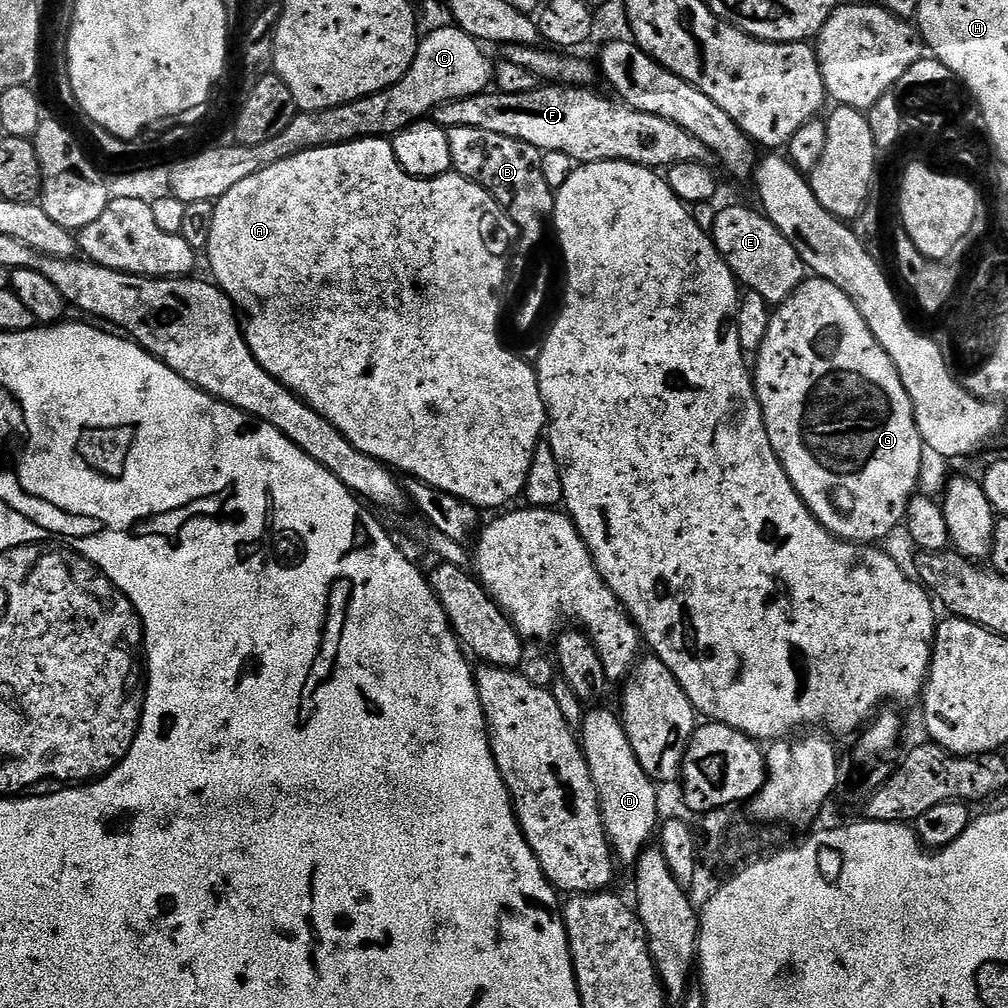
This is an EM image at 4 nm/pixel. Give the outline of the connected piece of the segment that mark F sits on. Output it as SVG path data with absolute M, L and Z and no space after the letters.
M537 86L530 92L485 90L476 96L438 105L430 119L445 130L490 130L490 134L521 140L544 154L561 152L580 164L625 160L643 168L664 170L682 162L708 164L713 159L712 151L682 130L682 126L661 116L634 110L615 99L607 100L590 89L588 86Z

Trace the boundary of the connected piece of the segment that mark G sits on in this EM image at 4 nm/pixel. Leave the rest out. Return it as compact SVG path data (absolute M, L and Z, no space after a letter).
M819 278L805 279L804 283L798 285L792 295L786 297L771 313L765 340L759 351L755 353L754 359L756 359L756 368L754 364L756 397L764 415L764 425L768 431L770 446L779 458L780 465L786 470L794 490L803 498L804 505L810 509L816 521L827 532L833 532L842 540L851 540L857 544L884 542L880 540L886 539L896 527L900 528L905 523L908 504L918 492L916 483L919 482L920 471L924 468L926 449L924 439L920 436L916 425L910 394L906 394L906 386L902 386L902 378L898 374L890 354L886 354L886 350L882 350L882 346L874 338L870 326L866 326L862 314L858 314L852 299L838 286L834 286L834 282Z

